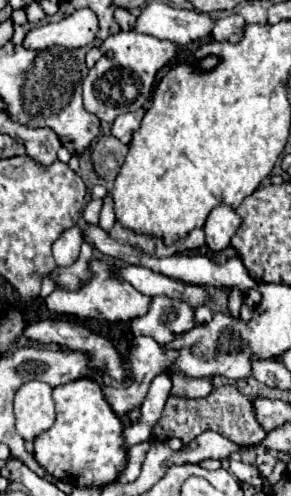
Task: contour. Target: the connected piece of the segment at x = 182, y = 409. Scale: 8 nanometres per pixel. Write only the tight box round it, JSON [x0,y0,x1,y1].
[152,385,266,446]

